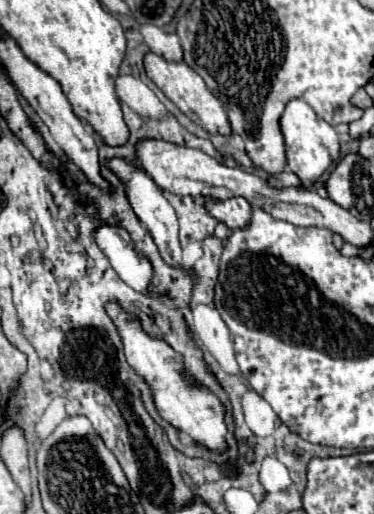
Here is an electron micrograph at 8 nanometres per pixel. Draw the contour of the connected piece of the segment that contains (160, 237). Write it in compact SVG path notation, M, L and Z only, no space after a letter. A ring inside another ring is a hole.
M122 158L108 160L108 166L126 182L128 200L130 200L136 216L140 218L140 222L148 228L150 236L154 238L154 242L156 242L156 246L158 246L160 256L164 258L164 262L168 266L172 266L172 268L184 268L182 248L180 248L180 242L178 242L178 220L176 220L176 214L174 214L174 208L168 204L168 200L164 198L162 190L154 184L154 180L144 170L138 170L134 166L130 166Z

